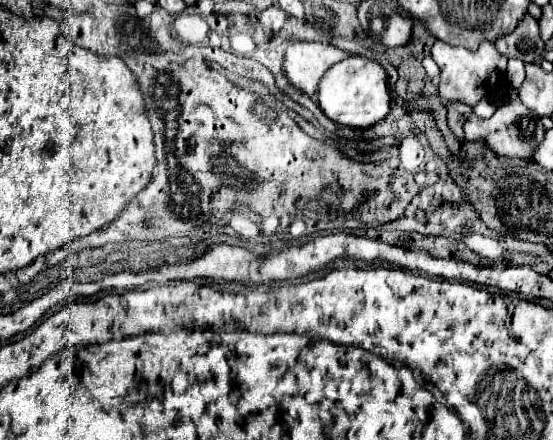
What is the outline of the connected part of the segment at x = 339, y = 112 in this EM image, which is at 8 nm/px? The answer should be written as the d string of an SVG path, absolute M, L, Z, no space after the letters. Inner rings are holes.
M350 55L326 71L318 87L318 103L326 117L334 123L352 129L368 129L386 119L390 113L388 75L376 61L360 55Z

